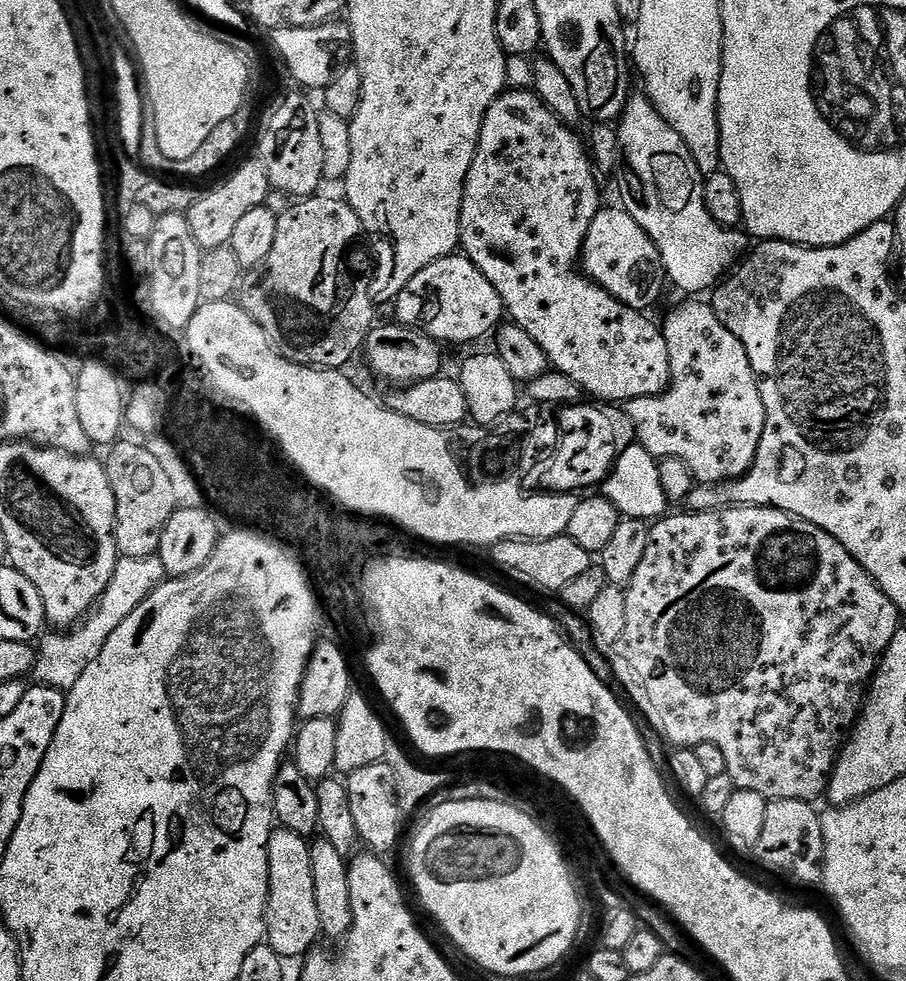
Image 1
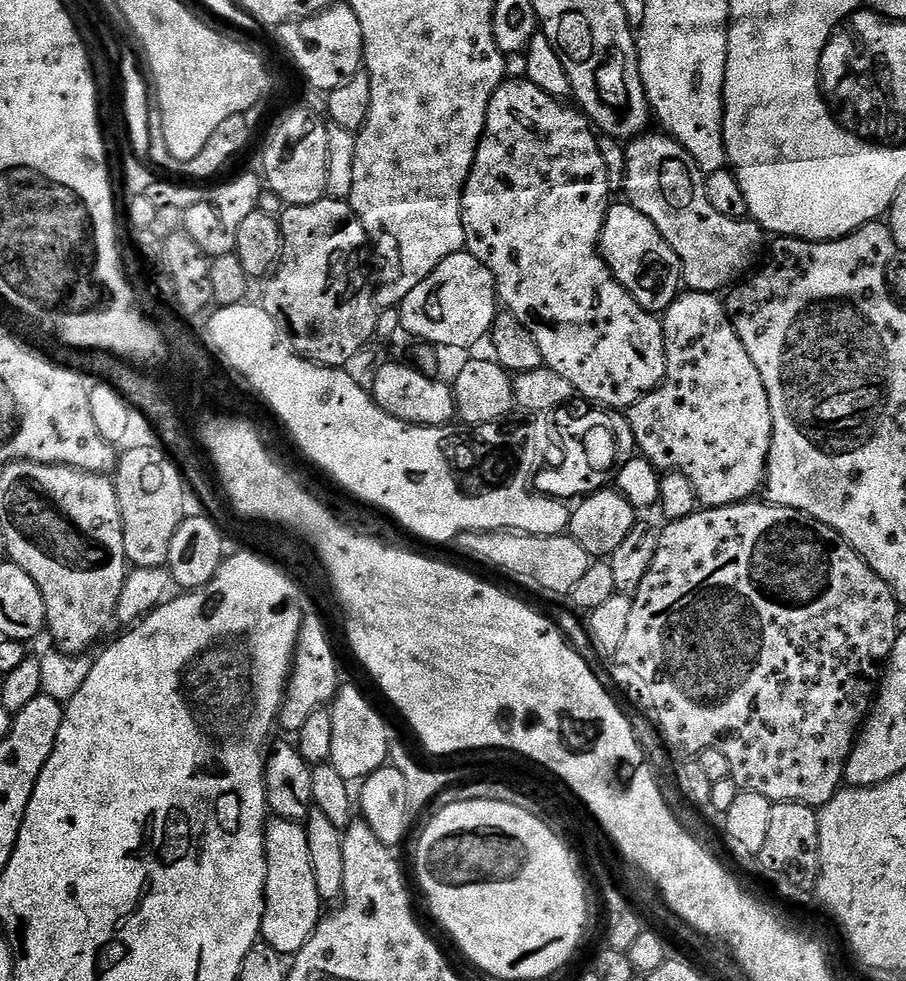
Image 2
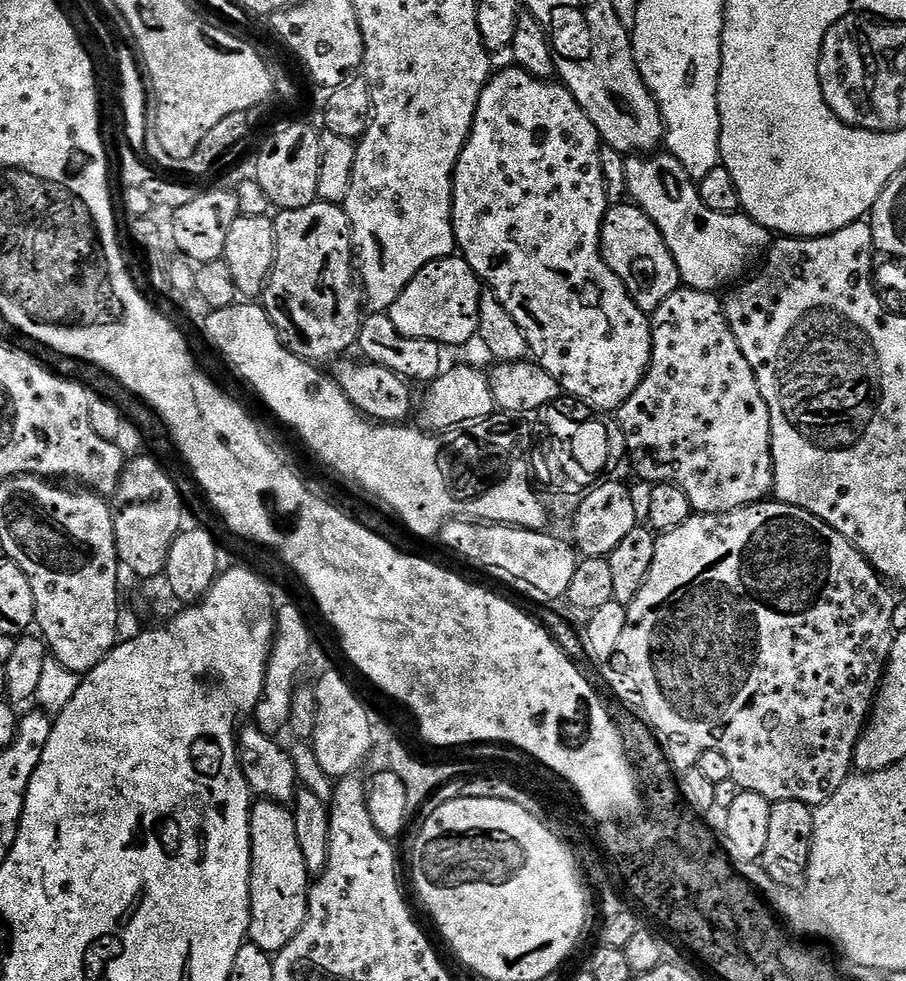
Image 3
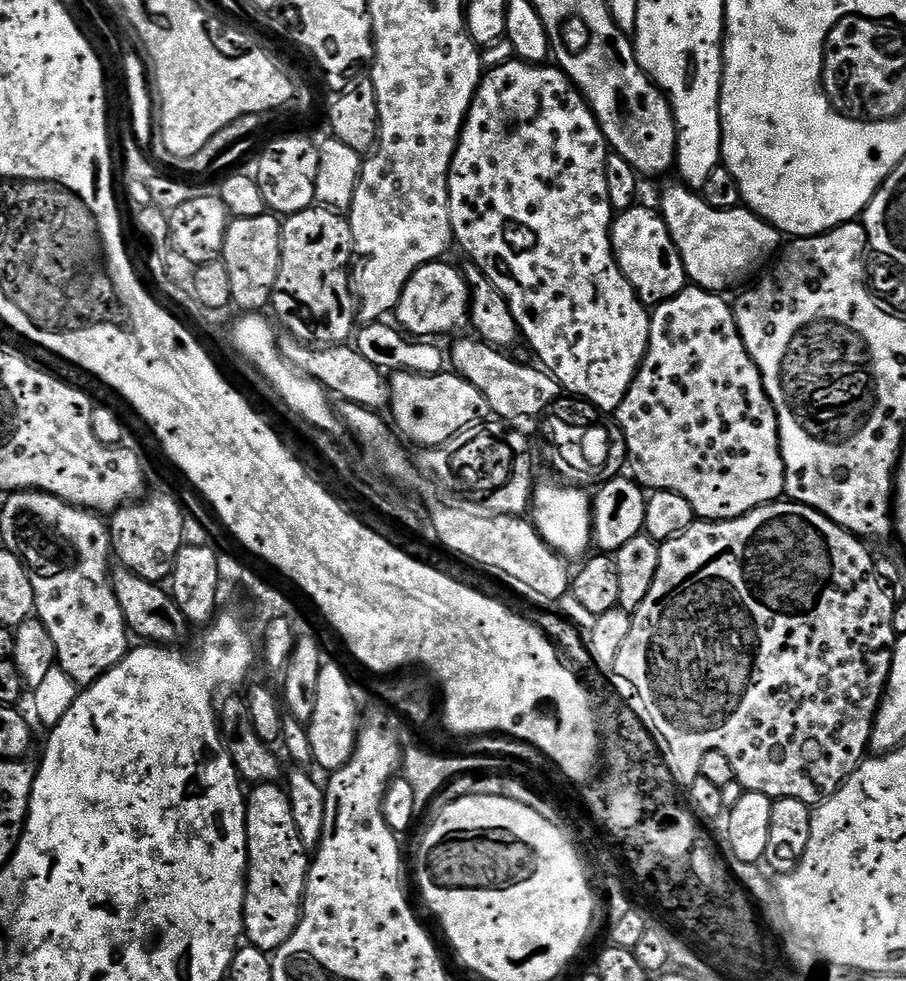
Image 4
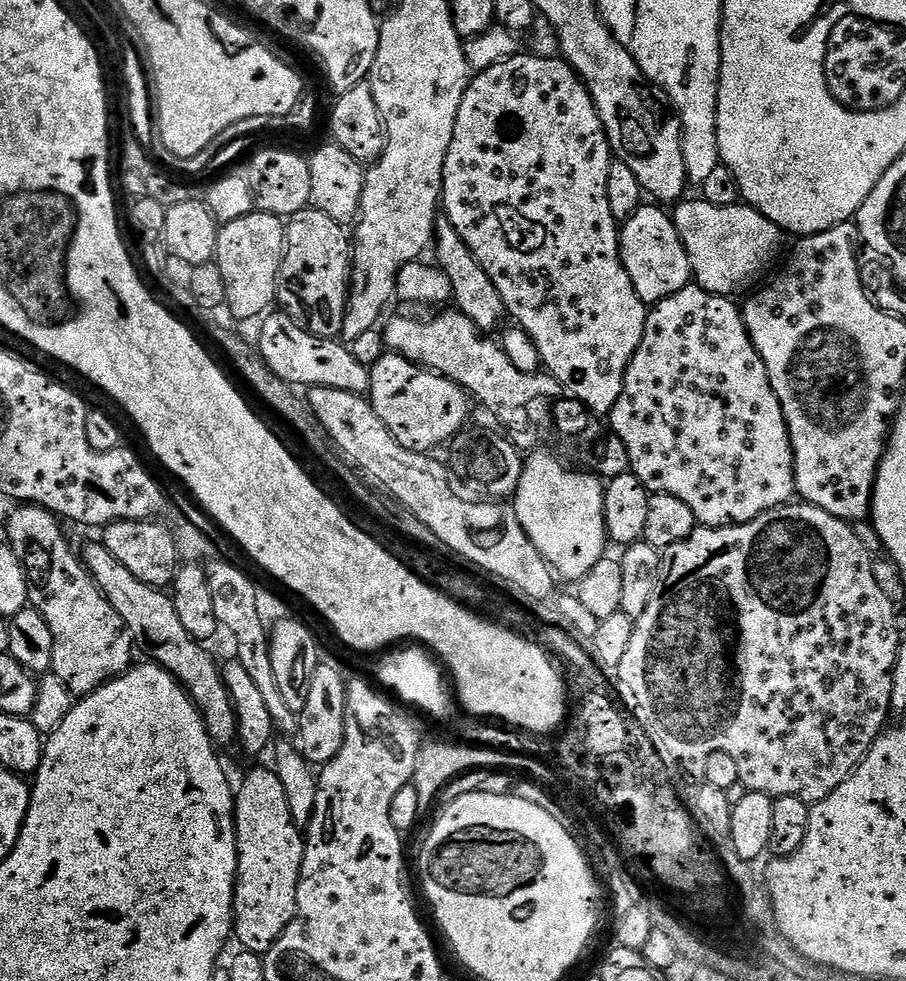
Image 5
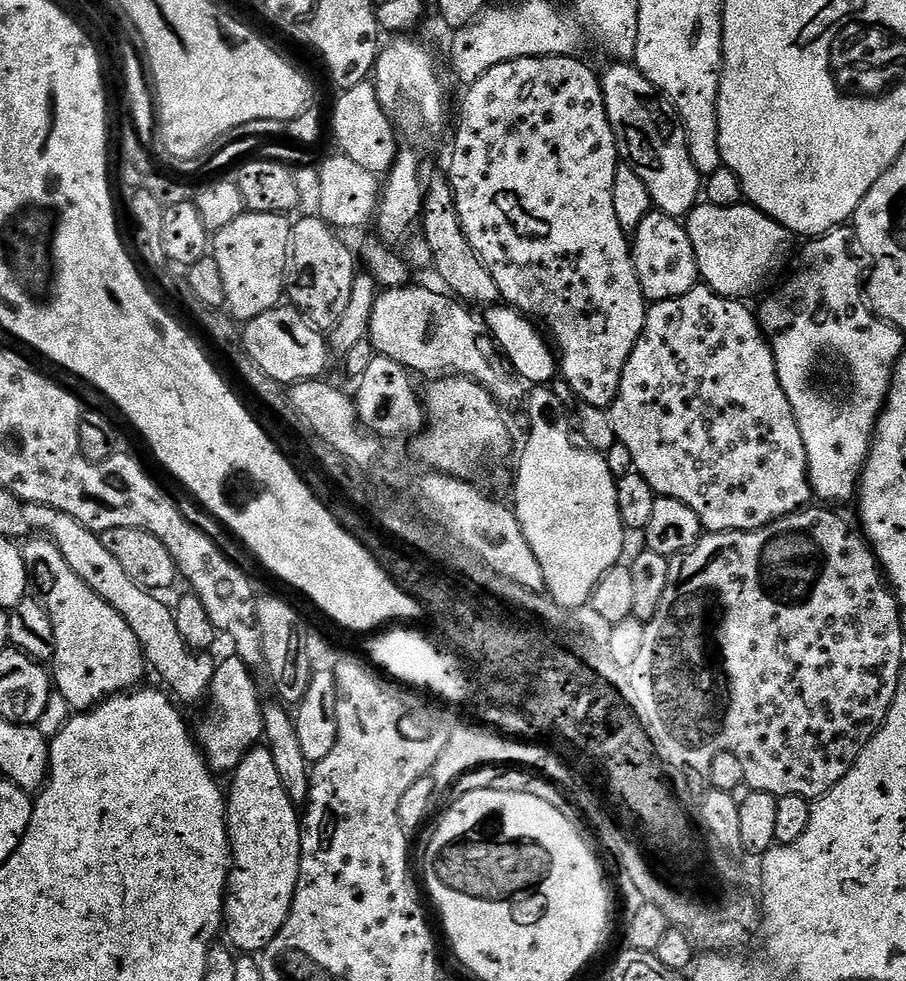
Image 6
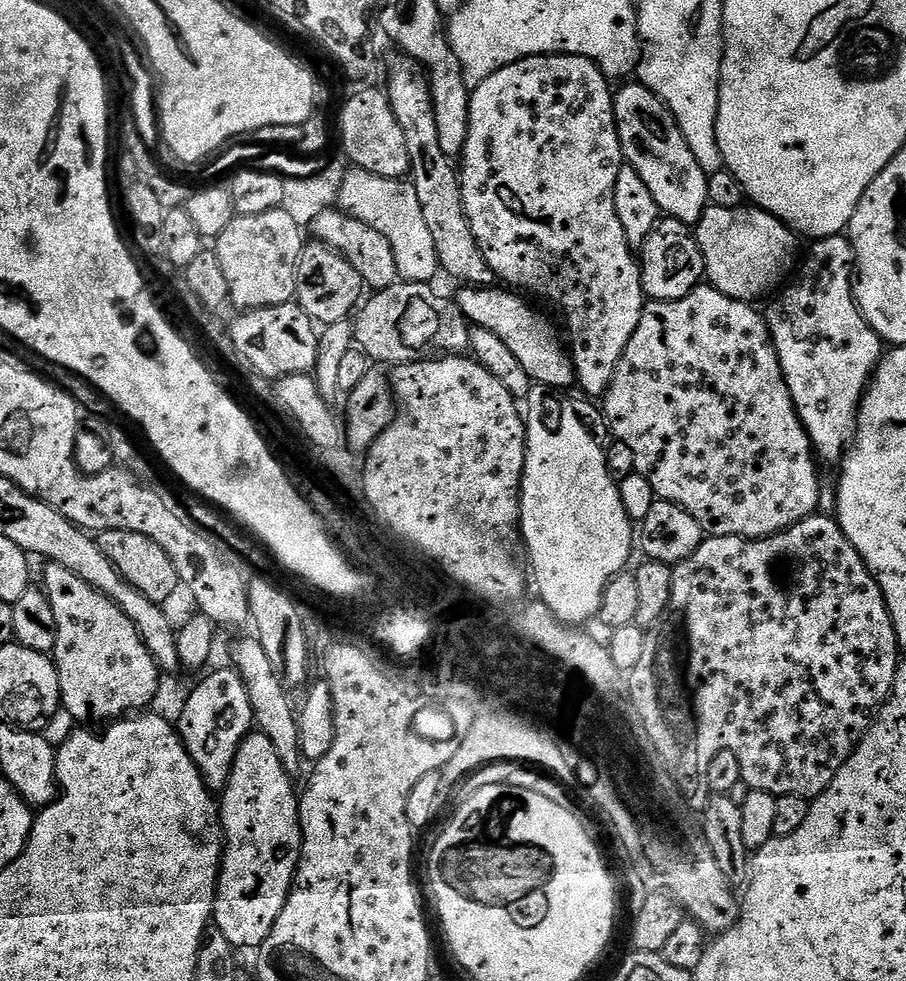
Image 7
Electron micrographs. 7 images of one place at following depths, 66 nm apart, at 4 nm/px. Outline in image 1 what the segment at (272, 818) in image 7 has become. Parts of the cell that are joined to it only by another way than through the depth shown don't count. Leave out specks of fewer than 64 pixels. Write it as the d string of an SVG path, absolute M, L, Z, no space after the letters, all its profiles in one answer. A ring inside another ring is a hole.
M277 827L268 843L268 910L266 913L266 942L285 958L291 956L307 957L317 947L316 939L321 939L318 922L318 906L314 902L314 870L310 862L312 849L305 837L290 830Z

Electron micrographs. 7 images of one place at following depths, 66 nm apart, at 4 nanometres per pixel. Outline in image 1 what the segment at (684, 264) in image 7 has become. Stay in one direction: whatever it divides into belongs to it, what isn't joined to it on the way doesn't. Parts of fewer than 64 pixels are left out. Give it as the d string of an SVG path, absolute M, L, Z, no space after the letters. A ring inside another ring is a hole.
M620 206L601 207L594 218L584 239L582 268L592 283L599 284L628 308L642 313L647 313L648 308L659 302L666 285L664 263L658 254L658 246L654 246L646 230L642 230L632 215Z

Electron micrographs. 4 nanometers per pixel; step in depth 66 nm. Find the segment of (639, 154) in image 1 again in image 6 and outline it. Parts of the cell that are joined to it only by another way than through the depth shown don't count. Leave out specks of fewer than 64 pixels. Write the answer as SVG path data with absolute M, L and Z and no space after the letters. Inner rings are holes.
M747 202L733 208L697 203L686 217L686 227L690 246L694 246L699 279L713 292L730 300L743 301L748 298L744 296L759 297L788 260L790 234L781 224Z

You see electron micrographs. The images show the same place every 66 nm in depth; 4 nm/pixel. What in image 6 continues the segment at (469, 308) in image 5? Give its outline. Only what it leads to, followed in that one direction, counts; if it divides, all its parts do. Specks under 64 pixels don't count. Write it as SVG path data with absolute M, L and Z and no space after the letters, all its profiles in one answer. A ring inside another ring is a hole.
M443 171L427 173L423 181L424 186L424 210L422 213L422 225L424 232L422 239L430 246L432 255L432 268L440 275L443 287L455 299L468 306L496 306L501 303L498 282L490 278L490 270L478 258L478 254L466 242L466 234L462 230L462 222L458 218L458 206L454 202L454 190L448 184L448 177Z

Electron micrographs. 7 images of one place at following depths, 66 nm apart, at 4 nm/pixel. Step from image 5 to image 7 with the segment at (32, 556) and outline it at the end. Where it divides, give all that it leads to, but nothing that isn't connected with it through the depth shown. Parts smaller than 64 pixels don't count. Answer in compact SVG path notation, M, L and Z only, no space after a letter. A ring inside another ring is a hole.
M54 563L47 565L44 572L42 590L47 593L50 608L54 610L56 623L56 651L54 659L58 670L58 686L60 687L60 703L77 722L84 726L103 725L129 714L139 713L156 696L160 688L162 670L156 665L146 642L138 634L134 622L122 614L122 610L108 596L94 590L78 574L66 570Z

